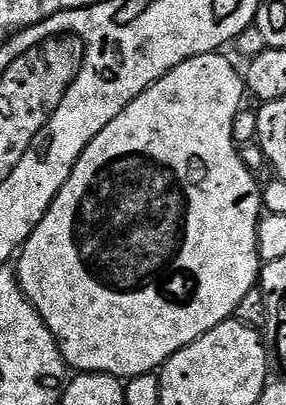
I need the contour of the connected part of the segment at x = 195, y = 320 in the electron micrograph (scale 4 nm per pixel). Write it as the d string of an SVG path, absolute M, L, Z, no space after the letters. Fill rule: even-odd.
M224 53L199 55L178 65L157 83L151 83L133 103L118 113L118 117L114 117L114 121L110 121L110 125L106 125L106 129L102 129L102 133L98 133L98 137L94 137L94 141L90 141L90 145L86 145L82 157L78 157L66 185L62 185L58 197L54 197L38 229L34 229L31 237L24 242L18 255L20 288L50 329L65 364L73 372L97 371L115 375L121 381L159 372L171 355L198 341L198 337L218 324L233 318L238 305L242 305L242 297L257 290L262 270L256 236L262 218L262 191L258 183L256 187L251 169L236 152L236 139L232 136L243 99L246 99L246 84L241 72L236 72L235 65Z

